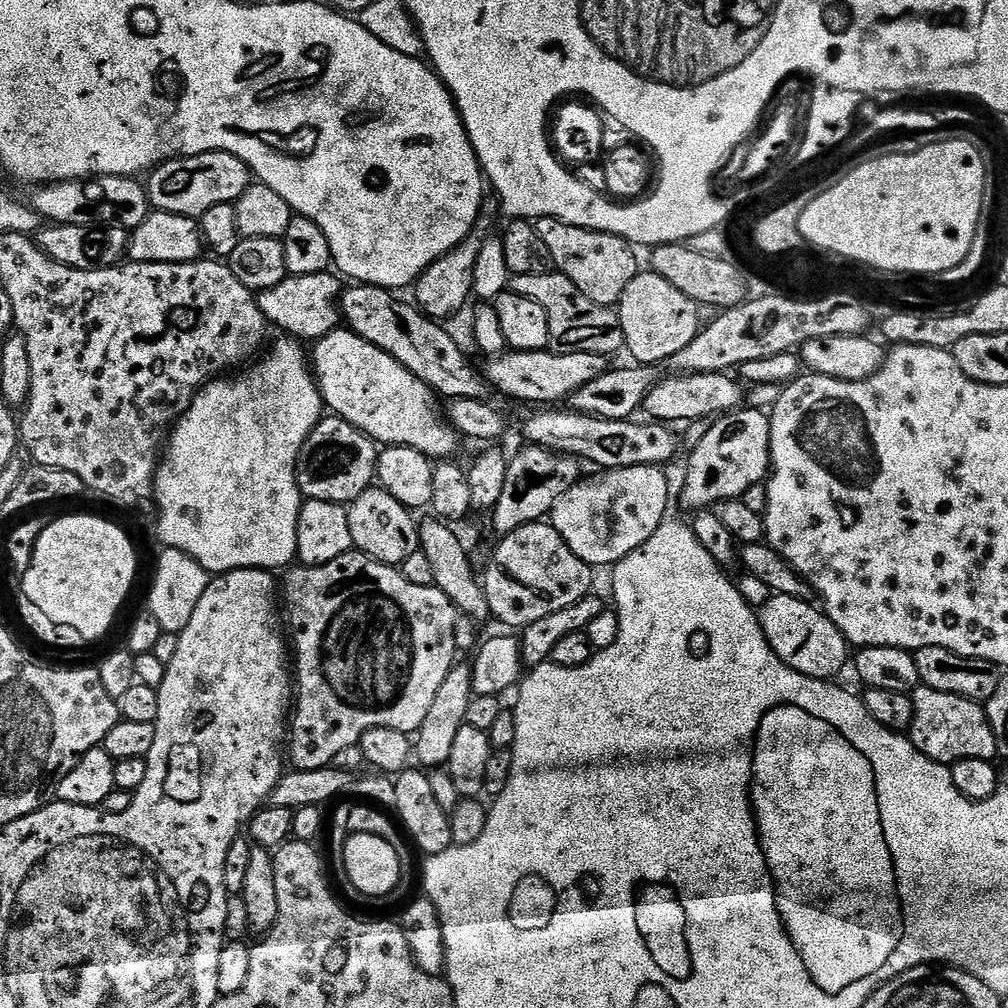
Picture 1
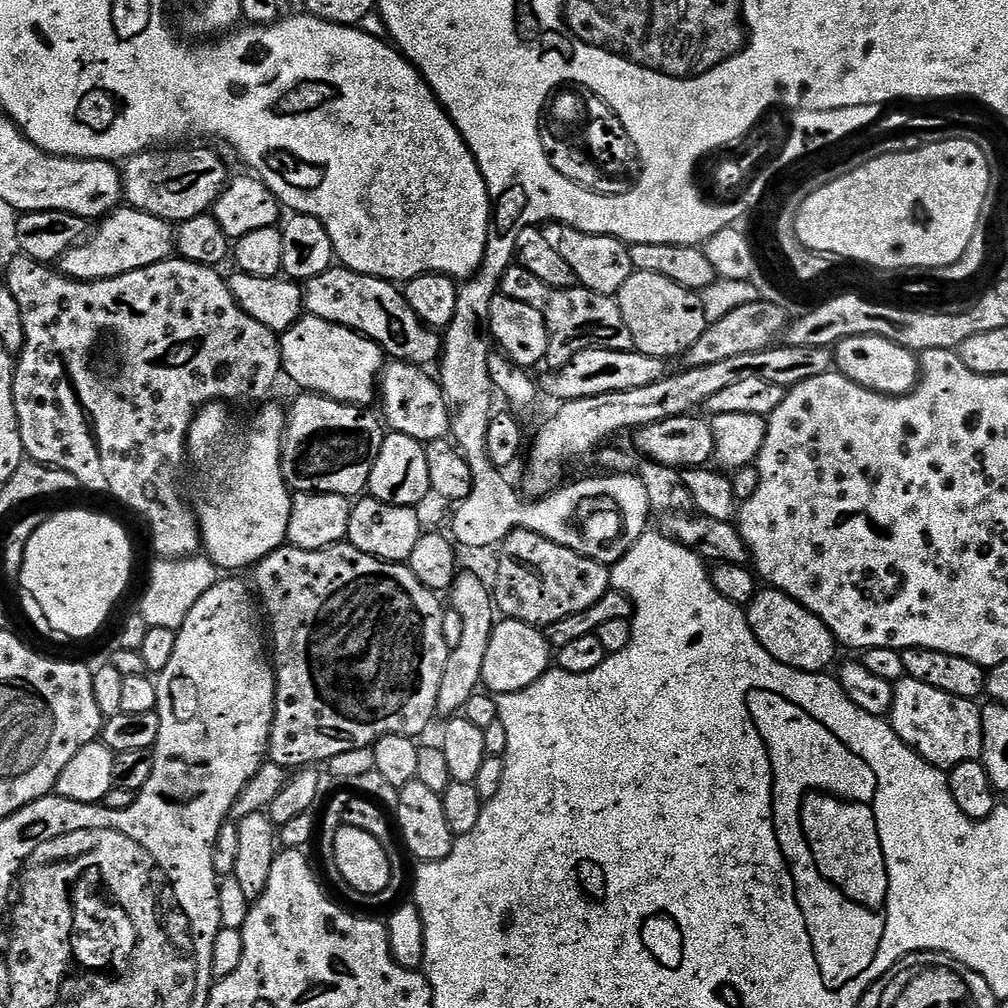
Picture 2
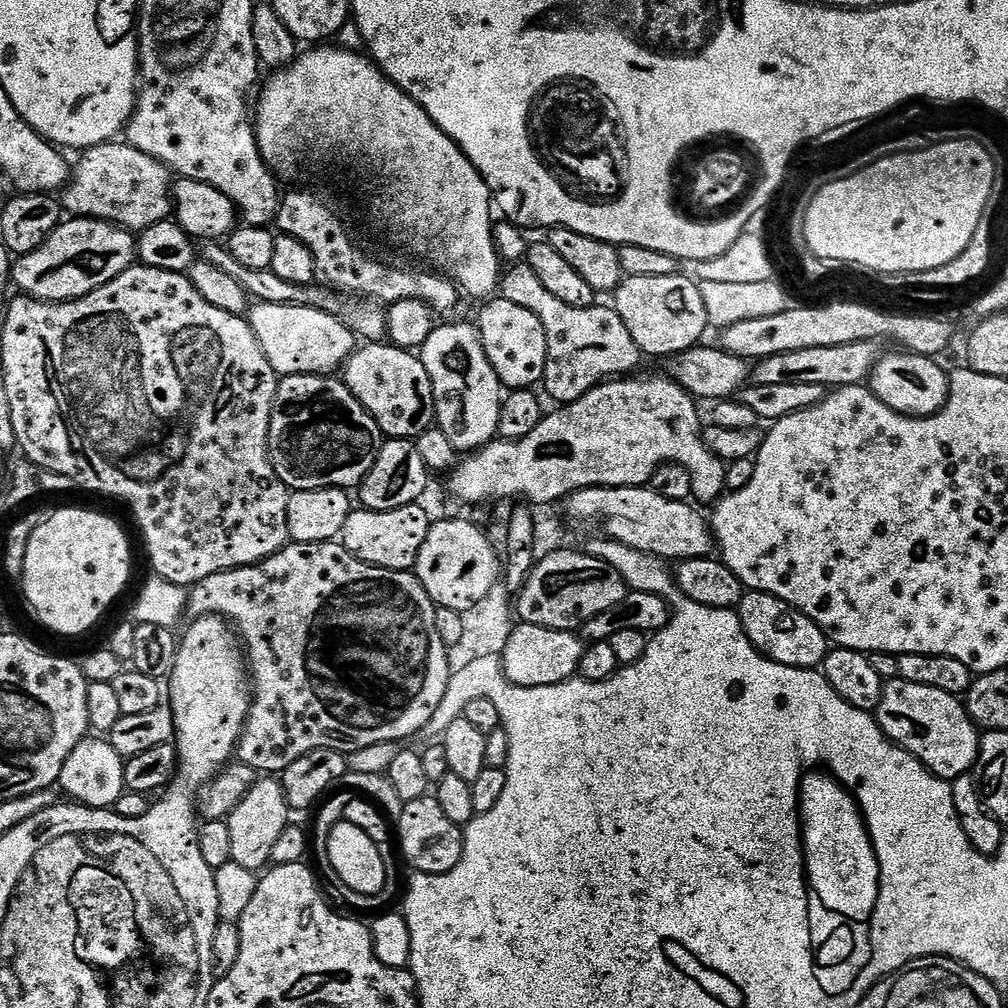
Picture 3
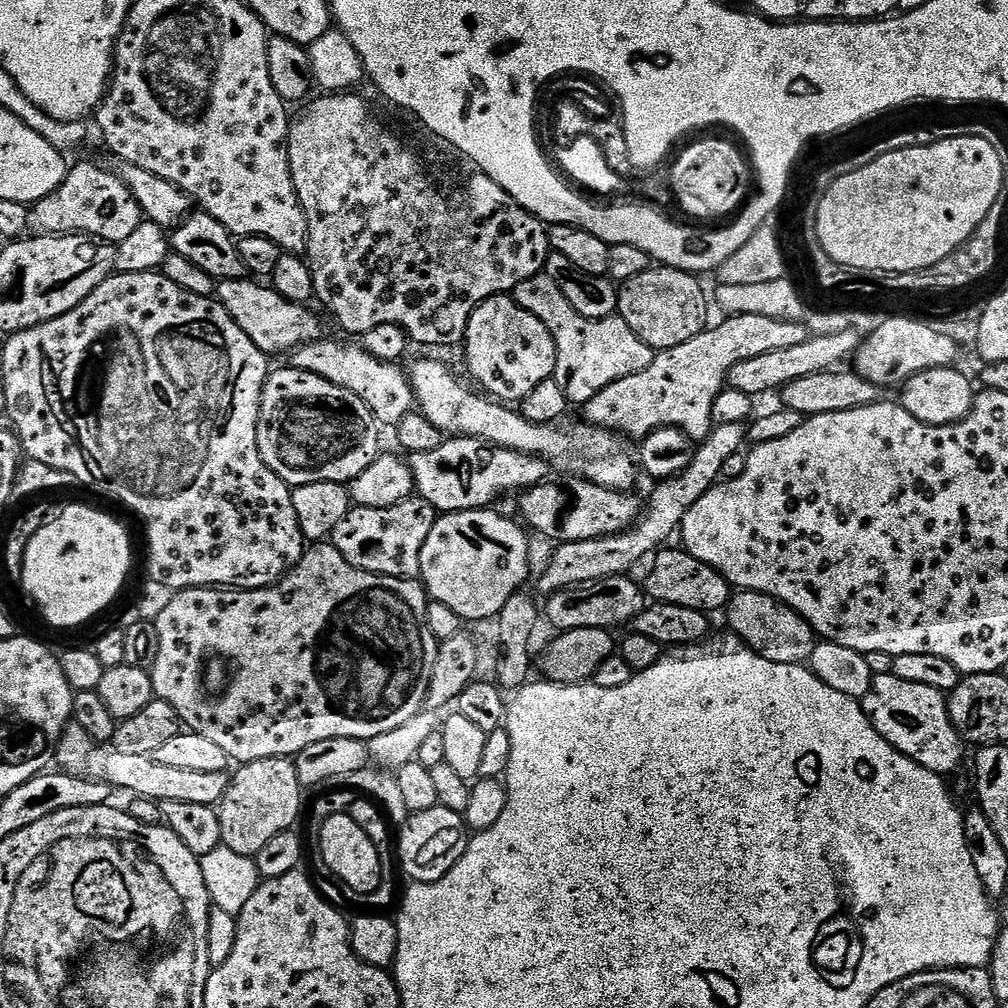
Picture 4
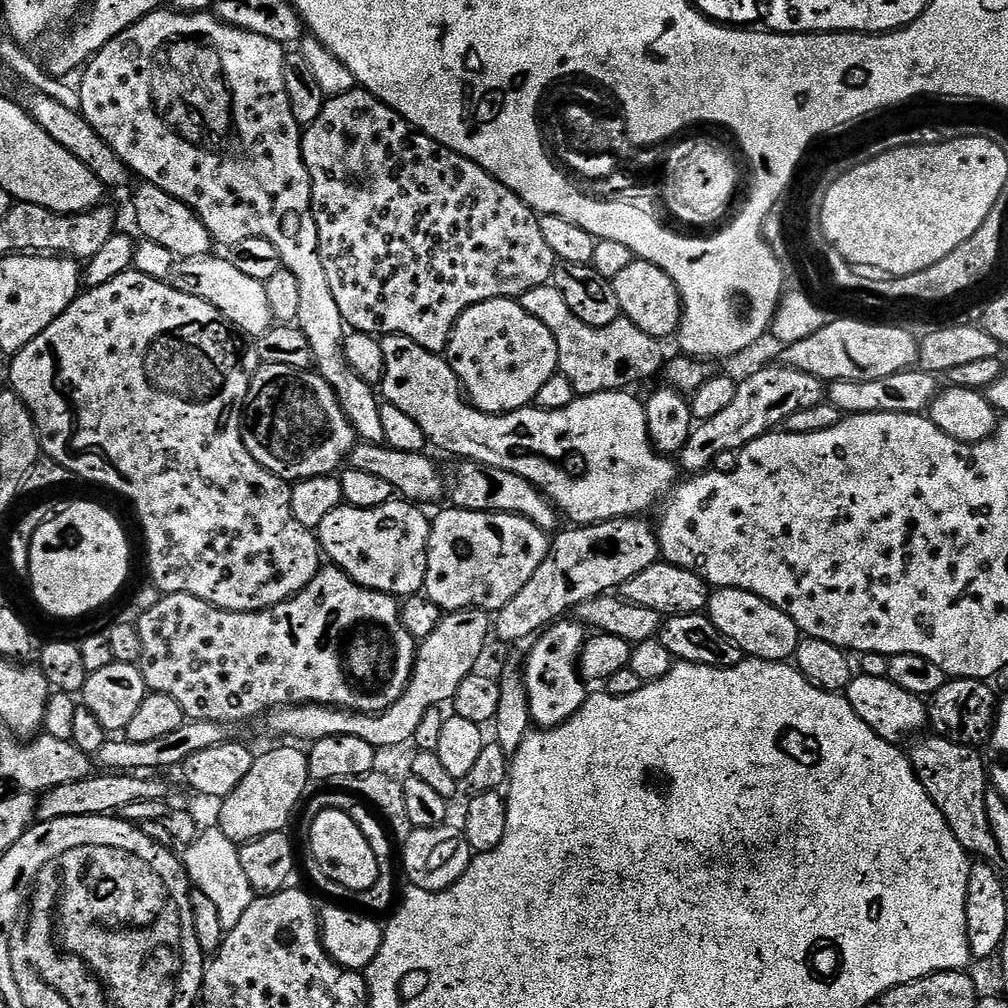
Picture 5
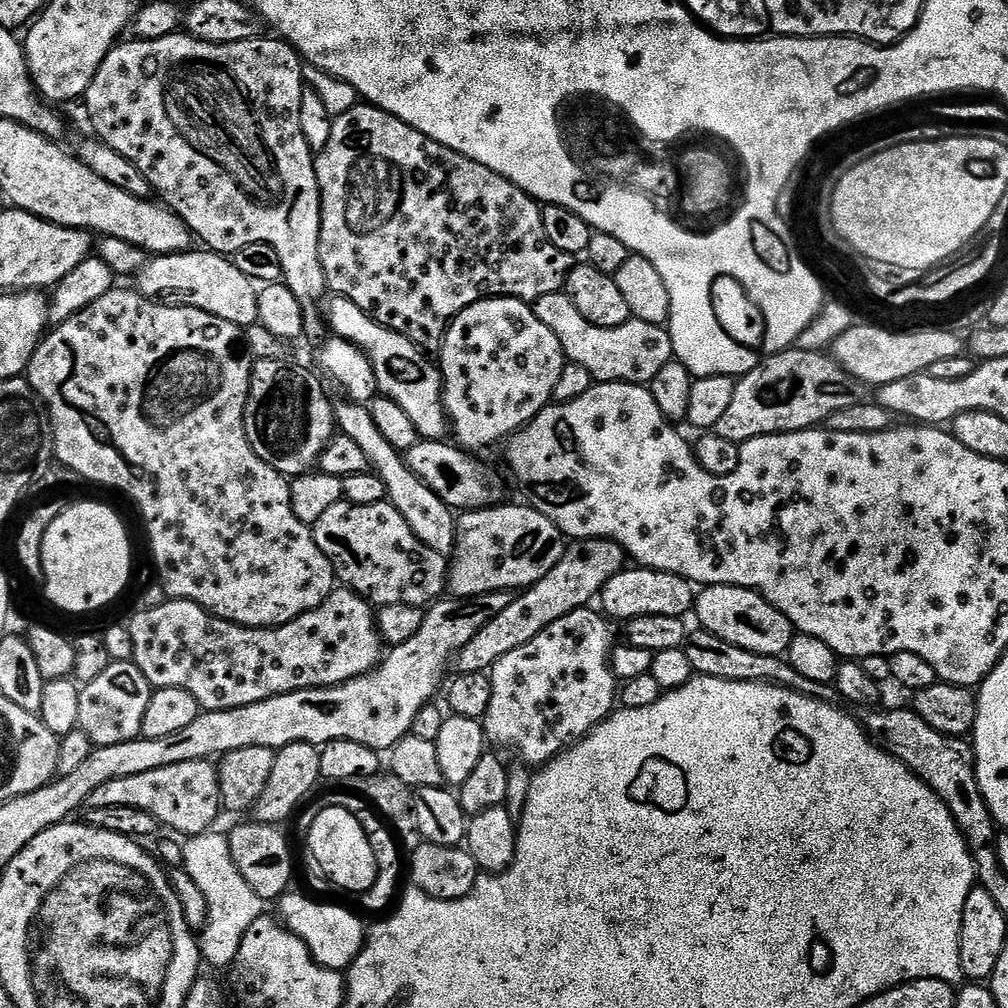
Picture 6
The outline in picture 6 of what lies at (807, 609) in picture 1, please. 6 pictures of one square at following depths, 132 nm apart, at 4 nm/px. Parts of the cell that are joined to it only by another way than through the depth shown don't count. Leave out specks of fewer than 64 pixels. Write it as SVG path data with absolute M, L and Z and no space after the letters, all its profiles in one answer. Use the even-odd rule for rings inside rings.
M729 584L705 587L697 595L694 616L700 619L699 627L703 631L734 646L742 646L742 650L750 650L754 654L784 656L794 635L790 621L777 608L770 606L770 602L766 602L749 588L735 588Z

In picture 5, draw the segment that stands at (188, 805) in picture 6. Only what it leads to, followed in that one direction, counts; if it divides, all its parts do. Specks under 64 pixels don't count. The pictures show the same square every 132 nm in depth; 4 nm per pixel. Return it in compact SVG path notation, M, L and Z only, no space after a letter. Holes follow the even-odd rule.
M93 774L79 780L70 782L66 786L58 786L43 793L36 805L36 820L53 820L54 818L78 818L79 816L106 816L116 814L130 802L144 800L164 800L168 788L160 780L144 780L140 774Z

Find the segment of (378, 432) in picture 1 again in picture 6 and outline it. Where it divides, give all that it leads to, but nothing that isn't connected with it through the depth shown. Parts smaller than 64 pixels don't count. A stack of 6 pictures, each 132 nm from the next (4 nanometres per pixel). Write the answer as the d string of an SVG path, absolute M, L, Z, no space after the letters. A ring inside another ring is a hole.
M189 250L186 252L169 252L167 254L156 254L145 263L143 270L136 273L134 277L135 287L141 296L147 300L154 300L161 304L178 304L182 308L197 308L206 314L214 314L226 322L234 322L242 330L258 321L258 288L238 266L232 264L227 255L210 252L207 250Z

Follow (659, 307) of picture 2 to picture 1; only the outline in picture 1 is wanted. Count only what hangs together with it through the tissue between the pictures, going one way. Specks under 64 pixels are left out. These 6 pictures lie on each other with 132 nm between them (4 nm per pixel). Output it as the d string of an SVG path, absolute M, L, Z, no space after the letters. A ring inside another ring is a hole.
M651 270L637 271L636 277L622 290L622 298L618 305L624 348L633 356L637 365L663 365L678 350L686 350L690 342L702 330L698 318L698 308L694 301L686 298L682 290L670 286L666 278L658 278Z

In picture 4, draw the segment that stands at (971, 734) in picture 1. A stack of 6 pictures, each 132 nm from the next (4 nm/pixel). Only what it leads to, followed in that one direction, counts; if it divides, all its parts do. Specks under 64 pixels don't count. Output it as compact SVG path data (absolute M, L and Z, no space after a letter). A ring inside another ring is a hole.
M873 676L870 690L862 701L864 713L872 721L872 729L892 748L909 756L926 770L936 773L937 776L947 777L947 772L952 772L964 760L966 745L960 735L954 730L948 714L948 701L945 693L934 690L934 686L921 686L918 682L906 682L897 676Z

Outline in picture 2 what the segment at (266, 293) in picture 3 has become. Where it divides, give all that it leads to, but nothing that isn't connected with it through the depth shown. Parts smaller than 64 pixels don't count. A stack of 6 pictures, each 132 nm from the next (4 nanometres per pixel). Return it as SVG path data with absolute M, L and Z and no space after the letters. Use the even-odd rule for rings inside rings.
M343 266L327 268L322 274L303 281L304 312L326 322L360 332L373 340L393 361L432 366L439 361L442 336L424 324L406 302L403 291L393 281L358 274Z

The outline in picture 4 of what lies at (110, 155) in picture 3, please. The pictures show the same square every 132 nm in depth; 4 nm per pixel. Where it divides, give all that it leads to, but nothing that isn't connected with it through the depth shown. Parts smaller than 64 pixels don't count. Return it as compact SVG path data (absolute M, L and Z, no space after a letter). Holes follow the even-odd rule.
M73 163L68 170L67 178L58 186L56 192L52 192L46 198L42 198L31 209L31 219L34 221L41 233L44 234L79 234L81 236L91 236L100 242L107 242L118 245L142 222L142 213L138 202L130 194L130 190L116 175L115 171L99 168L96 164L75 164Z

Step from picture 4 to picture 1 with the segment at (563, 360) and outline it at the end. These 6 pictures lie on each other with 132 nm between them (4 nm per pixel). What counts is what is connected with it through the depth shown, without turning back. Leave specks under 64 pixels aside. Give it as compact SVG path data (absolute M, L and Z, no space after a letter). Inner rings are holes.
M558 271L543 272L542 274L522 274L521 276L512 276L510 280L511 291L522 294L526 298L530 298L534 302L538 302L538 306L542 306L542 310L546 310L546 318L550 322L550 342L548 348L558 354L598 354L599 356L611 357L612 352L621 351L624 348L624 335L622 334L622 322L620 321L620 313L615 307L607 308L598 302L590 302L590 298L586 298L586 294L582 294L582 290L578 290L578 286L574 286L574 282L570 282L570 278L566 278Z

